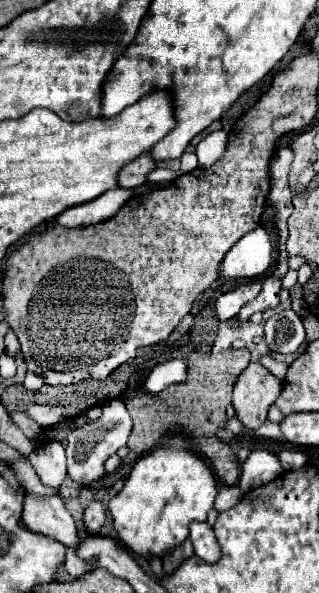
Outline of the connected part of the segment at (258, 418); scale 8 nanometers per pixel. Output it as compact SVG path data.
M250 364L234 386L232 406L244 430L256 430L264 424L268 408L276 402L282 382L262 364Z

